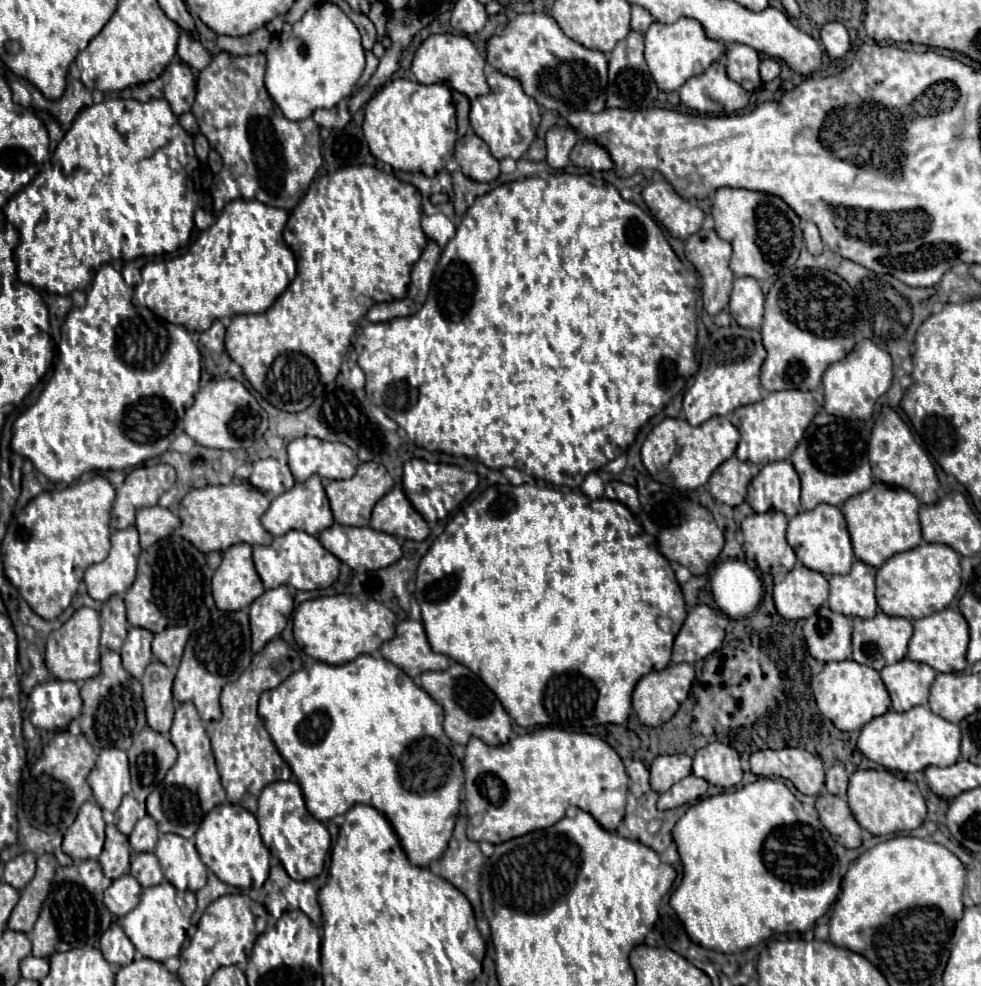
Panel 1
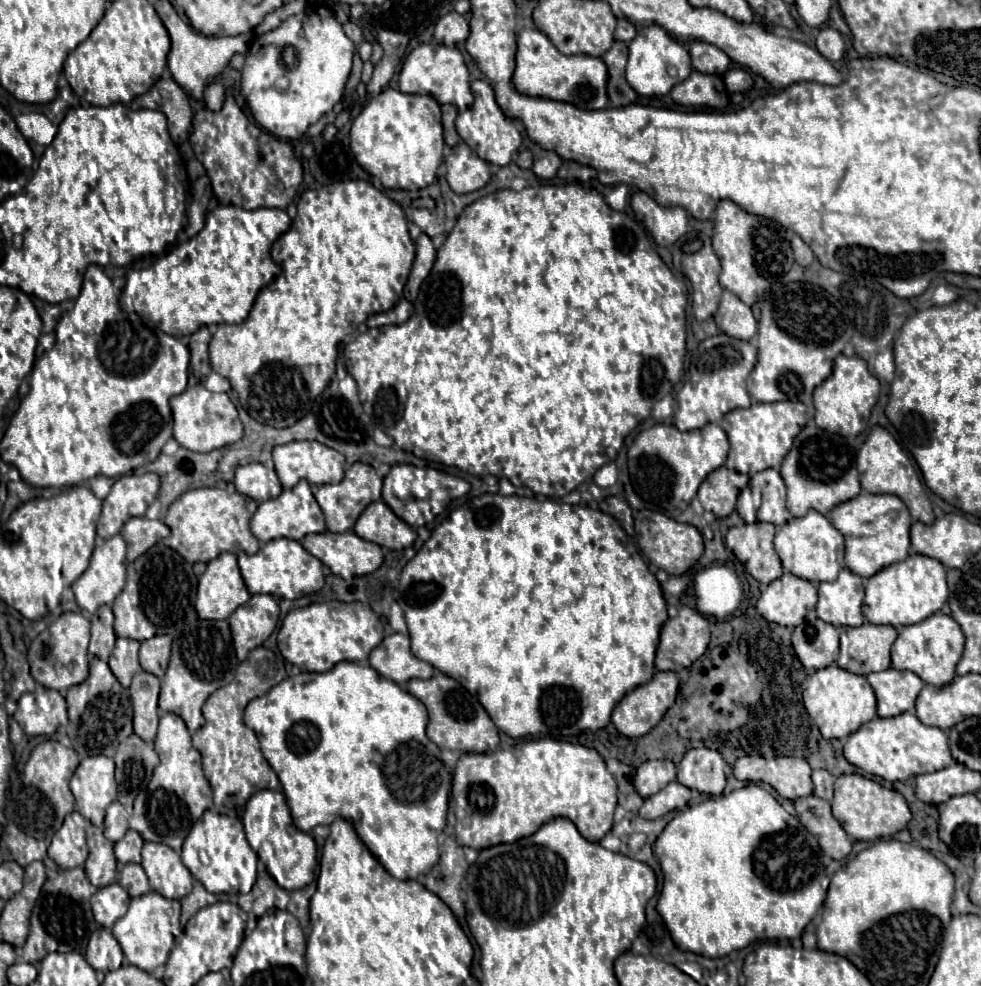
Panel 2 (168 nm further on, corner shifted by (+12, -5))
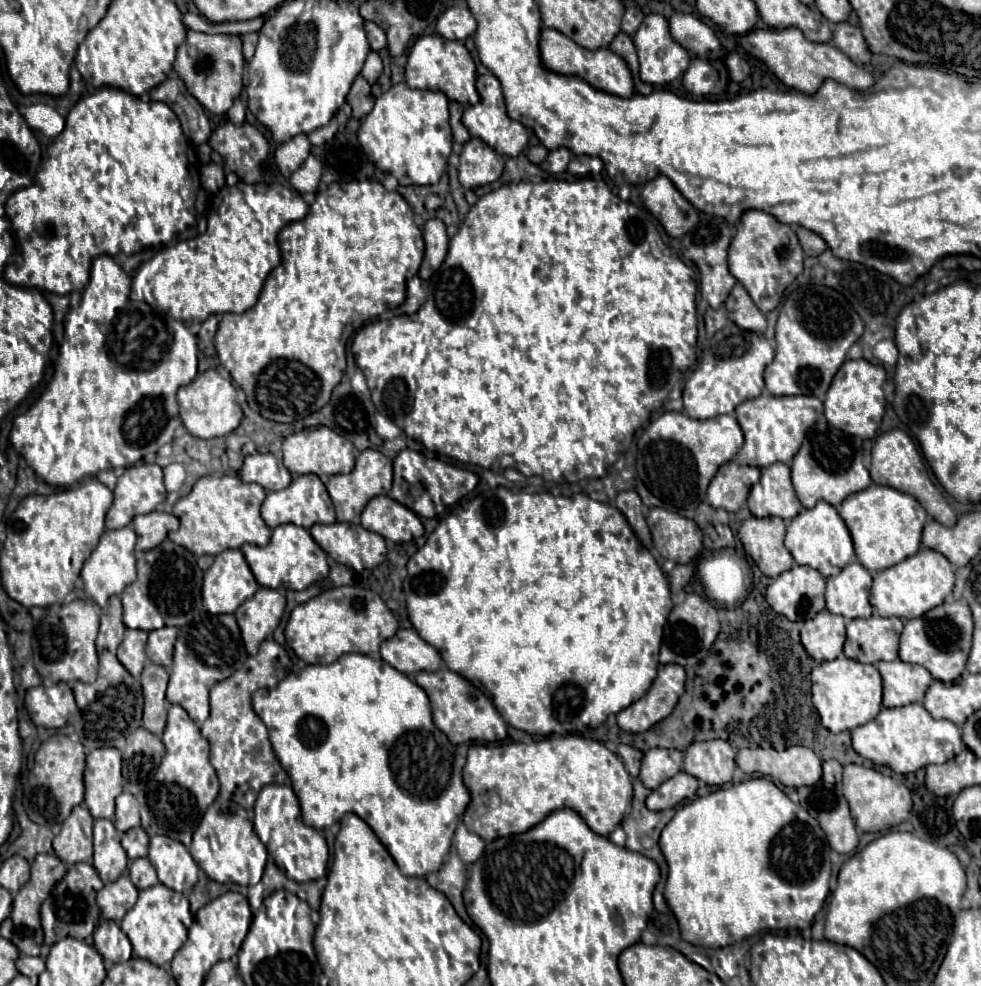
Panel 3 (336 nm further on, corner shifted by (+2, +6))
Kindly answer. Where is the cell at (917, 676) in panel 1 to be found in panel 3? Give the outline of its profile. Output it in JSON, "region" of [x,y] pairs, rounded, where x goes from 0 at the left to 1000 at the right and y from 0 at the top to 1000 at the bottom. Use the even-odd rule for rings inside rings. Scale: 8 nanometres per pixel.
{"region":[[[919,669],[895,671],[893,677],[901,690],[901,716],[913,718],[930,712],[940,712],[950,686],[944,677],[936,673],[924,673]]]}

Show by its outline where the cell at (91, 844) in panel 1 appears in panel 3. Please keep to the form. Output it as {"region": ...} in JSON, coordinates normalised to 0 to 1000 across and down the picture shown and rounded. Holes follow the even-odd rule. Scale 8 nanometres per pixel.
{"region":[[[86,815],[77,817],[65,832],[53,858],[65,876],[94,874],[94,828]]]}

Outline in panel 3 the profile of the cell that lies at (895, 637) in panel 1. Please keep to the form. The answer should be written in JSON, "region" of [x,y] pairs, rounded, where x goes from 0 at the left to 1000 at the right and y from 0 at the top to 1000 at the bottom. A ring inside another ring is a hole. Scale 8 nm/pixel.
{"region":[[[887,625],[887,627],[873,627],[864,629],[862,633],[862,651],[860,651],[860,665],[869,667],[873,671],[881,673],[893,673],[897,669],[913,669],[915,667],[915,647],[919,641],[919,629],[917,627],[899,627],[899,625]]]}

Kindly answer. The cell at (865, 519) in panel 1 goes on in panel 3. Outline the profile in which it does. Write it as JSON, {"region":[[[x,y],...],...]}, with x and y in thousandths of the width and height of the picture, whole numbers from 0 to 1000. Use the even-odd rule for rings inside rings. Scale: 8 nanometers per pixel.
{"region":[[[887,491],[883,497],[866,501],[854,515],[858,527],[862,529],[866,544],[871,548],[873,566],[881,576],[887,580],[895,580],[919,570],[924,564],[930,564],[938,558],[940,535],[946,527],[944,517],[926,501],[905,495]]]}

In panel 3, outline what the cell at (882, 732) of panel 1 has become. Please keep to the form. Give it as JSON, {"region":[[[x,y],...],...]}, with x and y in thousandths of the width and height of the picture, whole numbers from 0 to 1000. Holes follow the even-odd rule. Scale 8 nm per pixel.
{"region":[[[936,712],[919,718],[899,718],[891,730],[869,740],[869,759],[891,775],[909,779],[913,785],[928,785],[936,779],[962,775],[964,771],[972,769],[981,761],[981,748],[975,734],[968,730],[950,728]]]}

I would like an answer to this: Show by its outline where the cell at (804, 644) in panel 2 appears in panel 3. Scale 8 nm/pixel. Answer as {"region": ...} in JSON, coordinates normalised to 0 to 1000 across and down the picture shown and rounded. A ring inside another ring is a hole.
{"region":[[[838,619],[834,625],[820,631],[815,645],[822,661],[832,671],[850,669],[858,663],[858,655],[862,649],[860,627],[844,619]]]}

